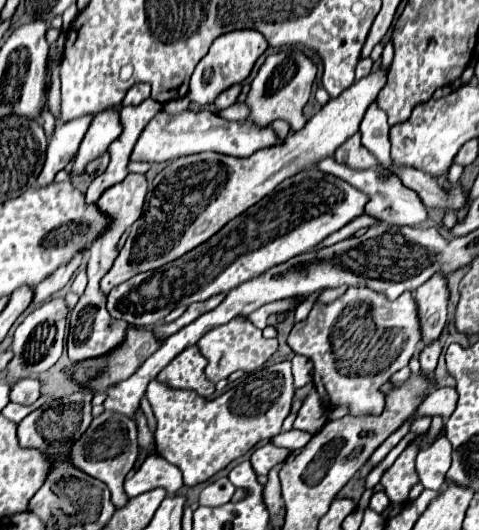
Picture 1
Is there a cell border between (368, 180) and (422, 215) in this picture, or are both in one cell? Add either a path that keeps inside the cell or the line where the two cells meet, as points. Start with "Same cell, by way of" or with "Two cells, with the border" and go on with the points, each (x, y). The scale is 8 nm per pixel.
Same cell, by way of (394, 196)

